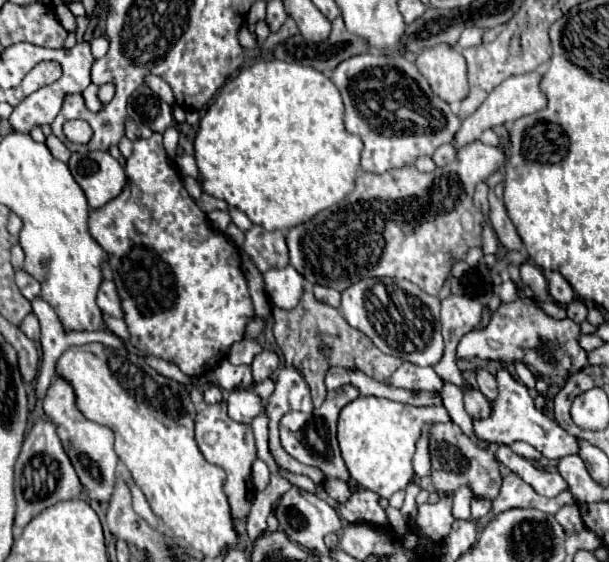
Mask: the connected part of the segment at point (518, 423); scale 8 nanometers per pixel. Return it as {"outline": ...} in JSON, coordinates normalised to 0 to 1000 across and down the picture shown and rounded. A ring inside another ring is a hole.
{"outline":[[[823,655],[813,665],[813,673],[819,680],[819,705],[816,705],[806,740],[796,747],[777,747],[780,772],[787,779],[793,779],[800,786],[826,786],[826,790],[839,790],[839,786],[856,783],[856,786],[865,786],[875,797],[882,797],[901,819],[918,819],[931,808],[947,808],[951,783],[944,776],[934,776],[915,751],[908,751],[901,740],[885,733],[875,719],[875,708],[865,698],[865,690],[852,676],[846,676],[836,665],[836,658]]]}

